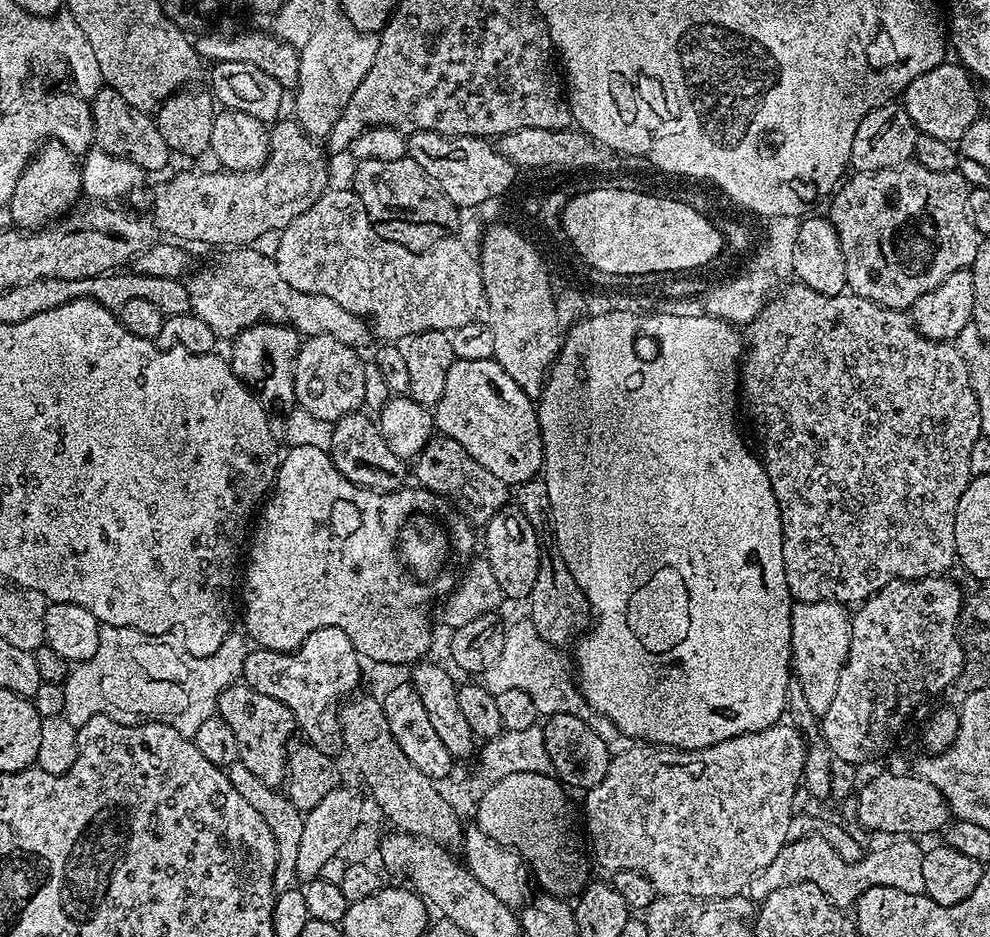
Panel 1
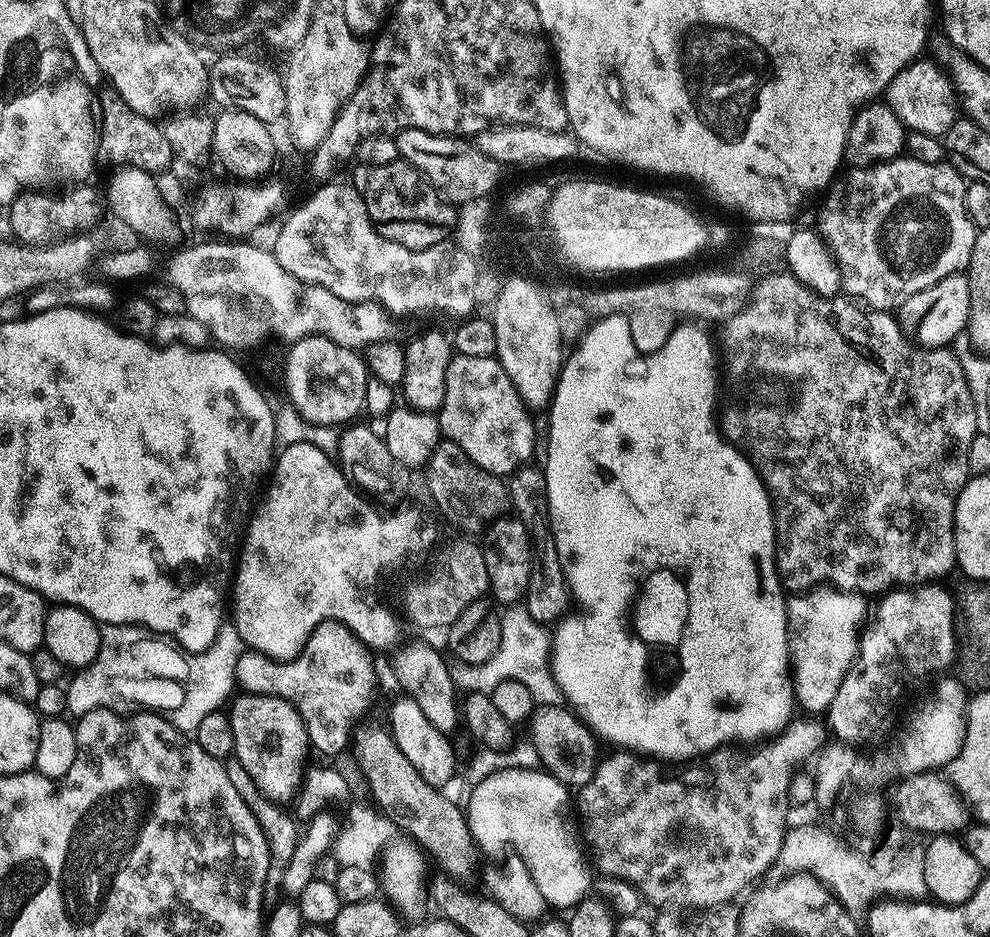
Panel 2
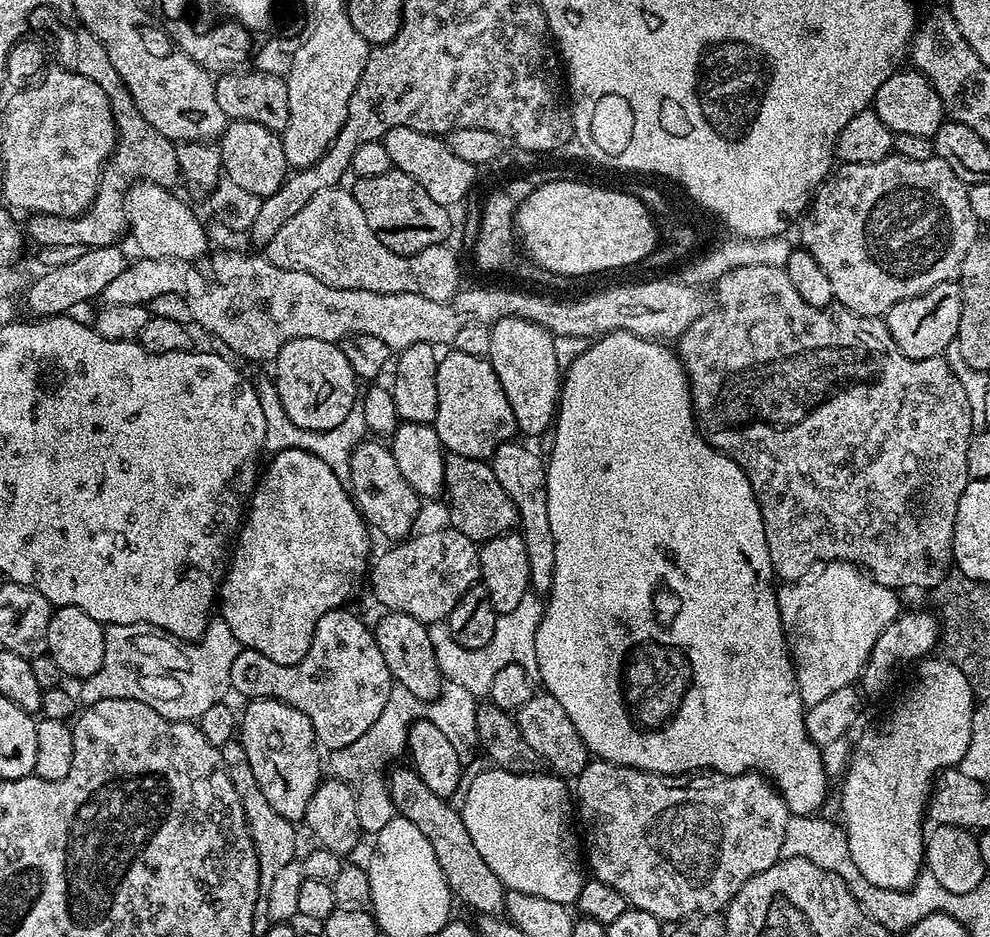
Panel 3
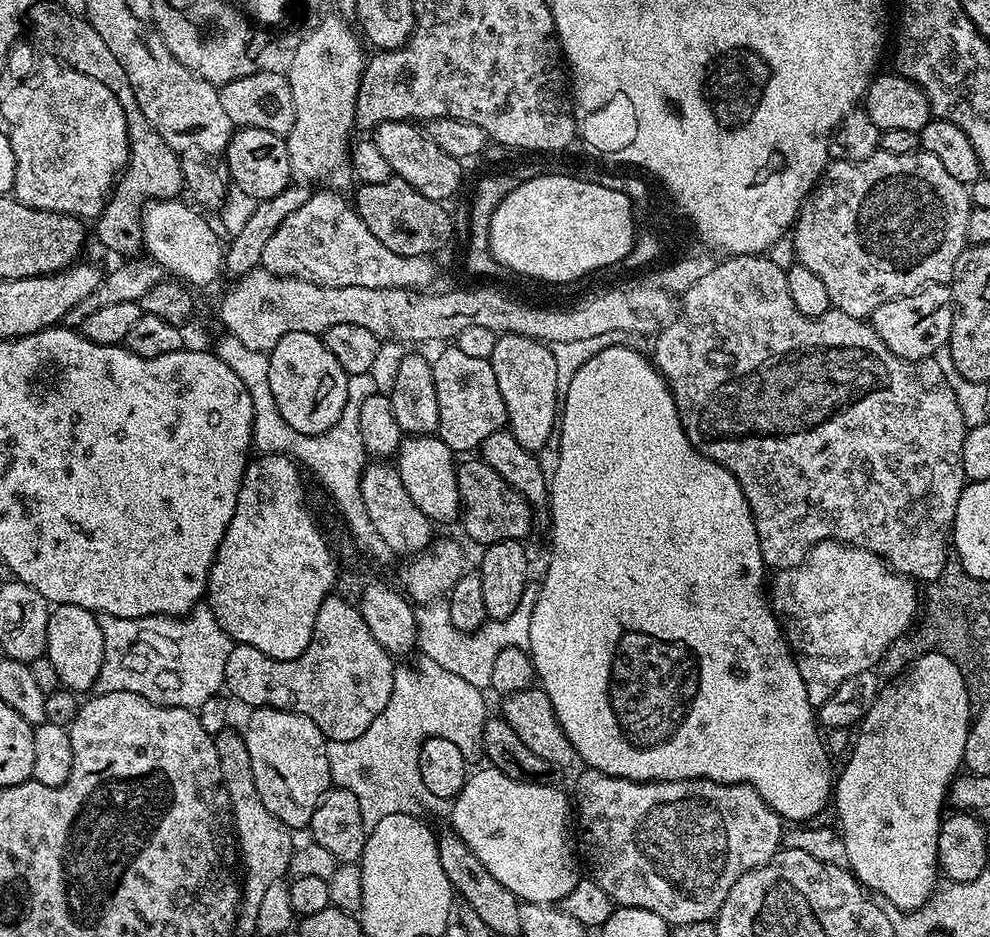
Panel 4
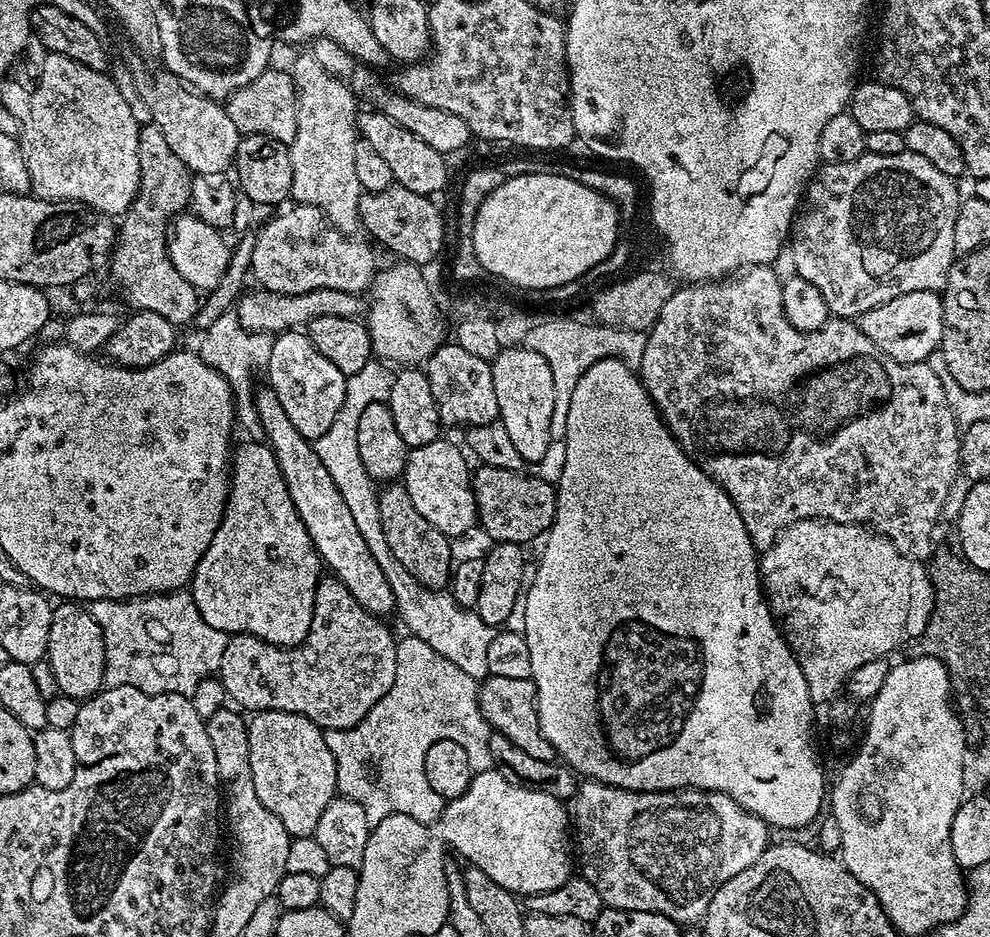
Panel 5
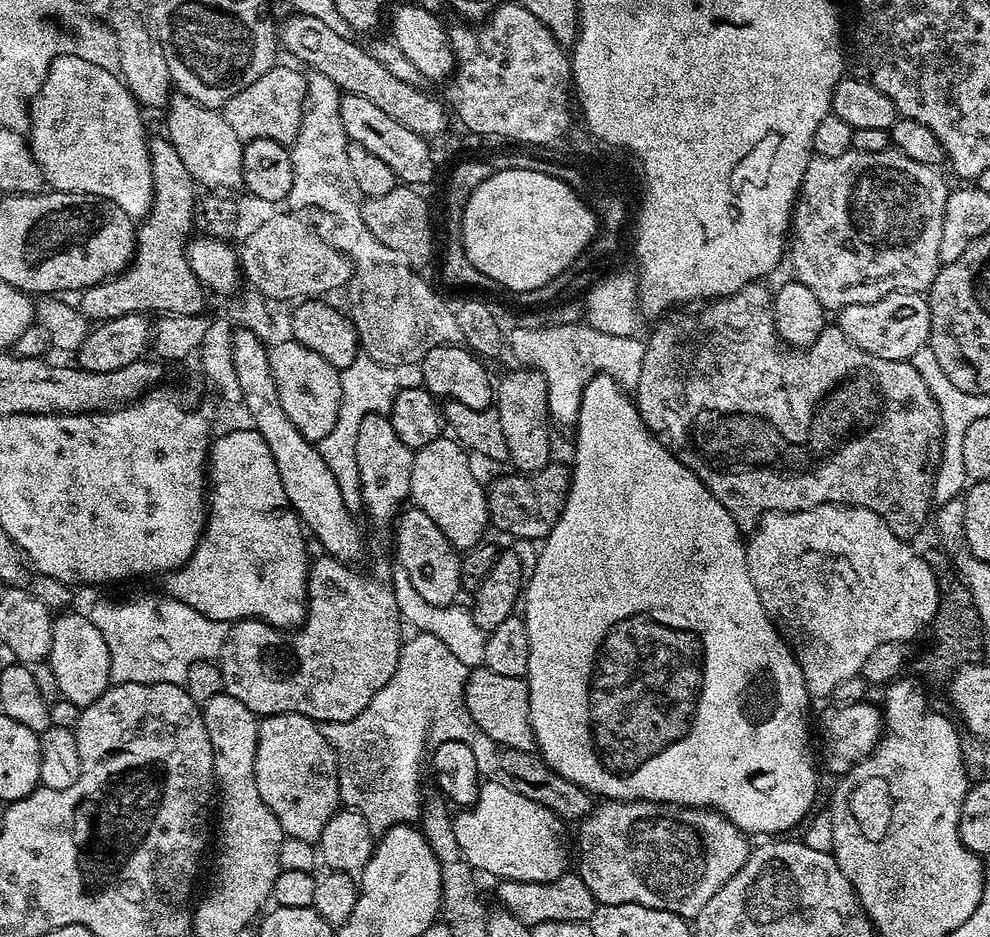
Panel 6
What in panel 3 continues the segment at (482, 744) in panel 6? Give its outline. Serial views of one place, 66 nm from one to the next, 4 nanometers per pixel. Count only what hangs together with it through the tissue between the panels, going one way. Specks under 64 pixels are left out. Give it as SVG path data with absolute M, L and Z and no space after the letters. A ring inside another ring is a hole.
M395 683L390 692L390 698L382 709L382 714L378 714L378 719L374 721L374 726L370 726L370 730L366 730L366 734L362 734L362 738L358 738L358 742L350 742L350 746L333 748L327 753L326 764L327 767L328 764L332 767L331 775L344 784L348 784L352 793L356 795L358 822L365 833L375 834L380 832L382 826L386 826L386 822L390 822L393 816L397 815L397 810L392 805L392 795L388 792L388 777L390 775L390 766L395 765L399 761L396 759L400 755L405 755L410 726L423 716L430 722L434 722L446 734L446 738L453 743L454 750L458 752L459 761L466 767L478 758L480 752L477 722L478 708L478 698L462 688L462 686L447 683L441 687L441 692L435 700L425 704L425 701L418 699L410 690L407 690L401 684Z

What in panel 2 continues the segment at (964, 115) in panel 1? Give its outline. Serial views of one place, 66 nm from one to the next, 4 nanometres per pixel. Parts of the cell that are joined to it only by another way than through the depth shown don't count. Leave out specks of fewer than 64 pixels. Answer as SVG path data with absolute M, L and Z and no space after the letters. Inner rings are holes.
M928 58L913 60L888 83L886 102L890 110L898 114L908 132L921 131L922 134L943 137L944 131L958 116L958 101L952 91L952 81L939 64Z

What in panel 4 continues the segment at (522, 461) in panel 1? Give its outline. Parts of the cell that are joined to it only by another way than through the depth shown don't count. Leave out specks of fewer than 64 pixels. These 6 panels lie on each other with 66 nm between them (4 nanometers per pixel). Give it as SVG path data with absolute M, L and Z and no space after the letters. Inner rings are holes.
M444 346L432 360L434 390L438 390L438 435L453 454L472 454L490 434L501 431L508 423L506 402L498 390L491 360L469 358L455 346Z

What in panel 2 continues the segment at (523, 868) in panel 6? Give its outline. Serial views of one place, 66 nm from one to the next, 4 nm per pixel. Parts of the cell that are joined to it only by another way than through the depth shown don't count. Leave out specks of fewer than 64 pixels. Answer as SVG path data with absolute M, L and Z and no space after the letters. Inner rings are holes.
M506 768L503 770L497 770L494 773L490 773L488 777L485 777L478 786L473 790L473 794L470 798L470 804L466 811L468 818L468 825L470 826L471 834L475 838L475 842L478 848L488 857L490 856L500 856L502 855L506 847L510 848L513 855L521 860L527 868L527 872L530 874L532 880L534 880L535 885L538 886L538 890L542 891L543 897L546 898L549 907L553 909L556 908L568 908L567 910L573 909L589 895L589 888L594 884L594 876L592 880L593 869L590 867L582 839L582 833L579 829L579 823L574 815L574 806L570 804L570 790L567 785L561 783L560 780L554 778L548 772L541 769L526 769L526 768Z

